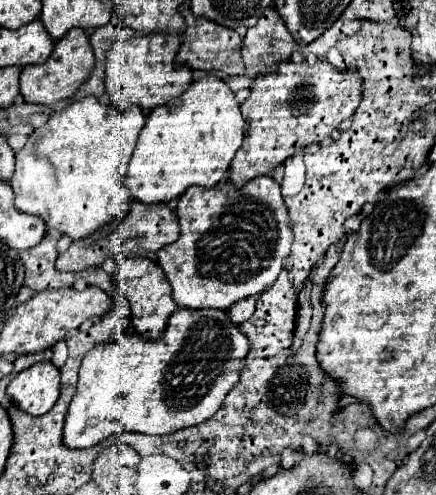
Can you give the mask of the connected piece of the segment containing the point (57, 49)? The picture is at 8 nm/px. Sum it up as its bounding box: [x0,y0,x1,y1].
[20,28,94,106]

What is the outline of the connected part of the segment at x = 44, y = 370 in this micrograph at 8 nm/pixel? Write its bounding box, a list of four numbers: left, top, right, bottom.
[6,362,60,416]

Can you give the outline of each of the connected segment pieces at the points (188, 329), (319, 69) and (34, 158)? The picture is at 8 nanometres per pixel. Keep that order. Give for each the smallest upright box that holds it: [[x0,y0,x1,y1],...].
[[64,308,248,448],[228,60,362,188],[10,96,144,240]]

